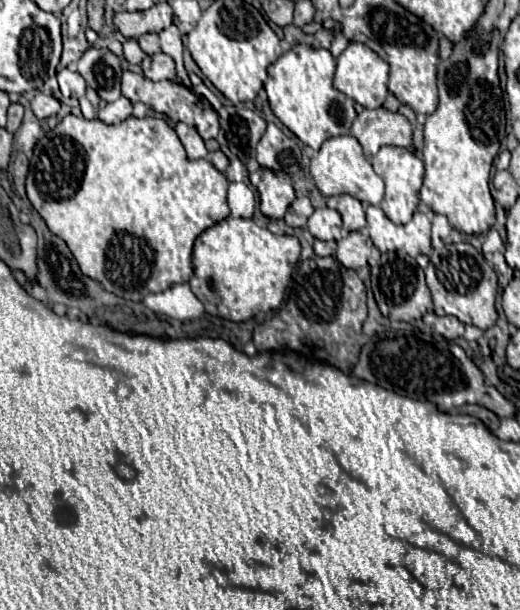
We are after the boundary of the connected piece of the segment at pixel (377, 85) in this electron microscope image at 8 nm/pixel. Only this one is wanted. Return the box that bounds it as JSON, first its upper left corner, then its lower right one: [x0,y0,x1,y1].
[334,43,388,109]

